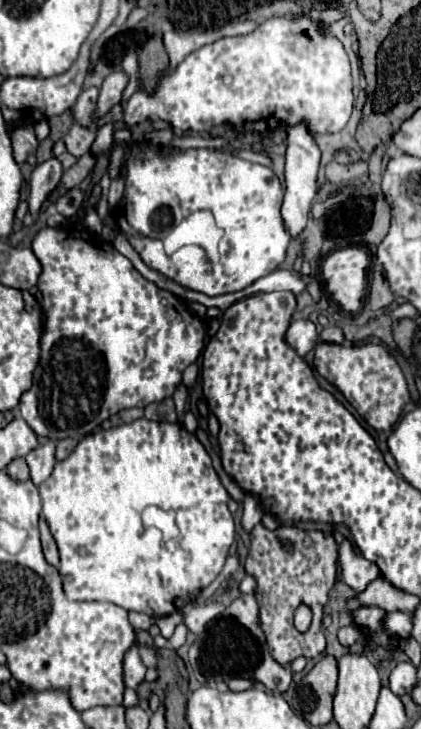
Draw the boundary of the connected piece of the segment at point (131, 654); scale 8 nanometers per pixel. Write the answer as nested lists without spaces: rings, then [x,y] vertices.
[[[133,646],[127,654],[125,654],[123,661],[123,674],[124,683],[127,688],[136,689],[140,683],[143,682],[143,676],[145,676],[145,666],[141,664],[139,660],[139,654],[137,654],[137,646]]]

